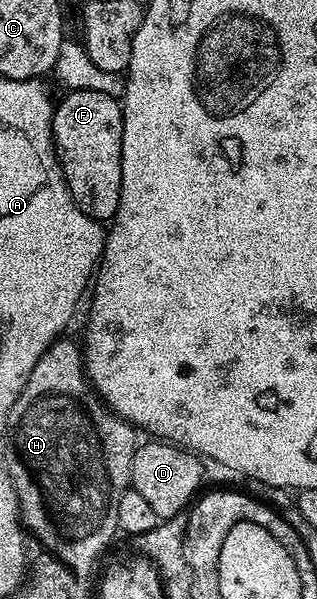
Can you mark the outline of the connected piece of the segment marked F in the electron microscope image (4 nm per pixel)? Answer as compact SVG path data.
M67 90L62 100L54 107L54 120L50 128L54 134L54 154L62 167L62 176L68 189L85 215L99 221L113 220L120 205L122 184L122 105L117 98L106 93Z

